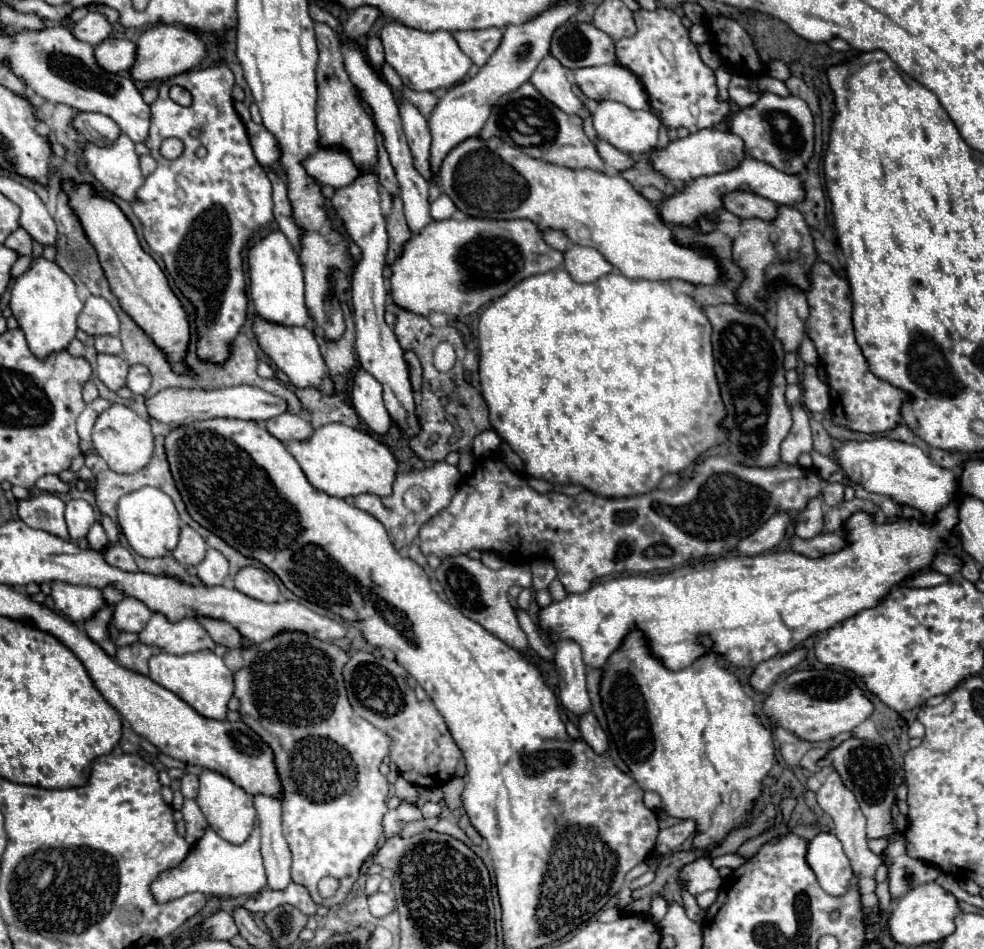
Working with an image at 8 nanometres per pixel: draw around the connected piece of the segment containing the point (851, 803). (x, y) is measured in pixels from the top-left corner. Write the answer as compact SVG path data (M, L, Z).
M830 772L824 780L824 784L820 786L820 790L816 792L816 798L818 798L818 804L820 808L832 816L834 820L834 834L836 838L842 842L844 846L844 852L846 856L850 858L852 862L852 870L854 874L860 878L860 896L862 896L862 906L872 906L876 912L878 912L878 900L876 900L876 894L874 894L874 872L876 868L882 864L882 858L874 852L868 850L868 840L866 840L866 818L862 814L862 810L858 808L858 800L854 796L854 792L850 792L850 788L846 788L842 784L842 778L838 776L838 772Z

